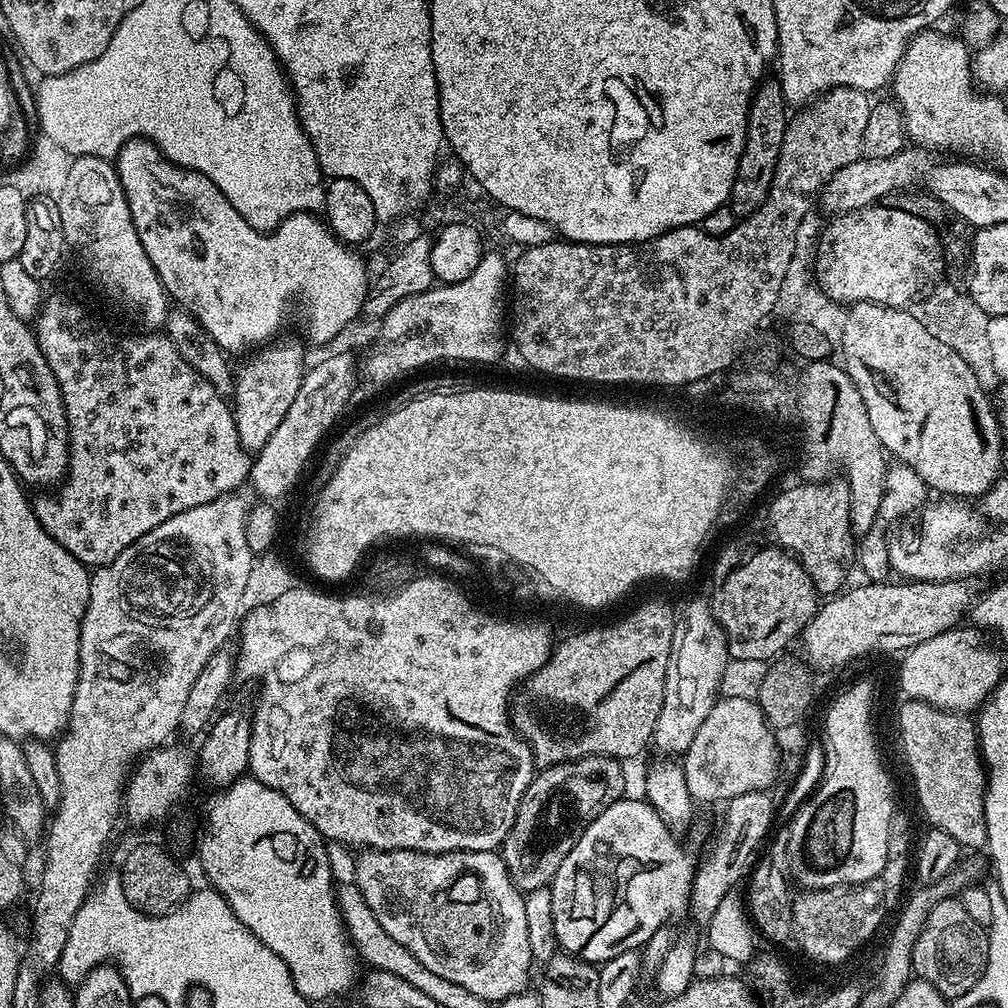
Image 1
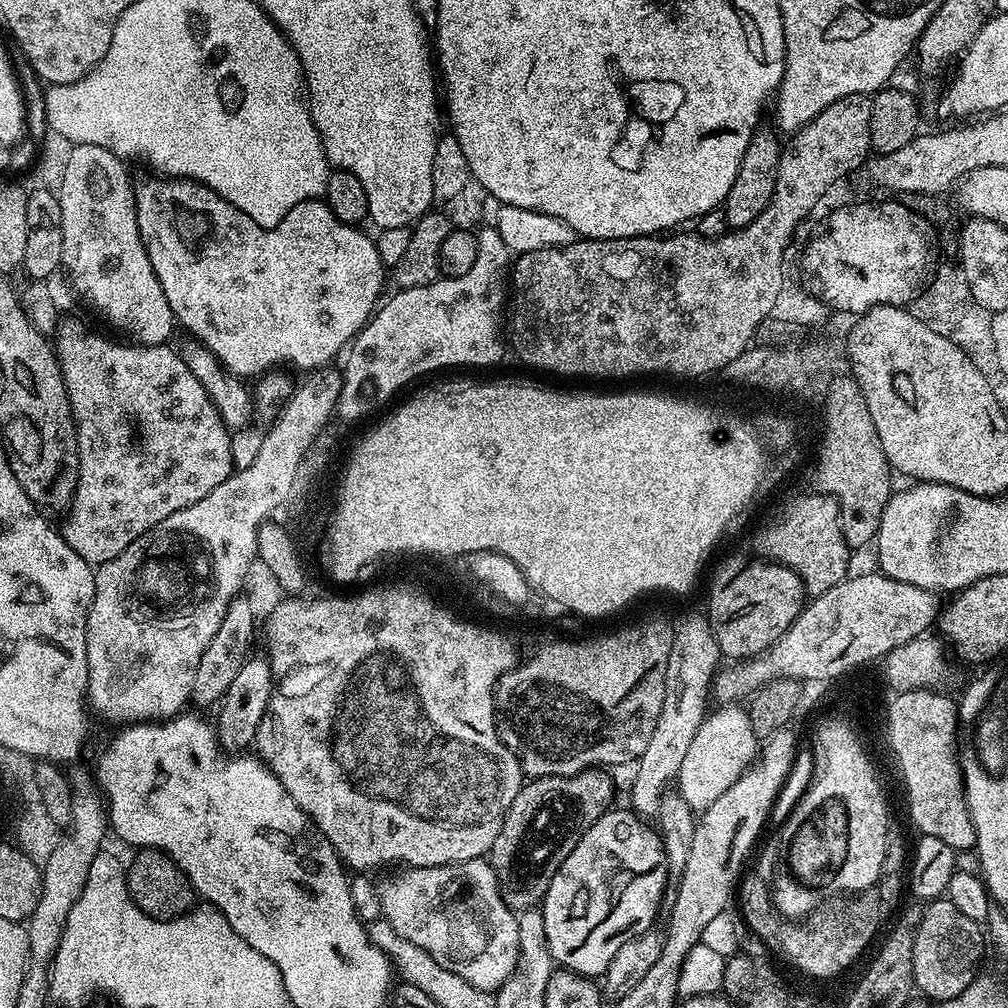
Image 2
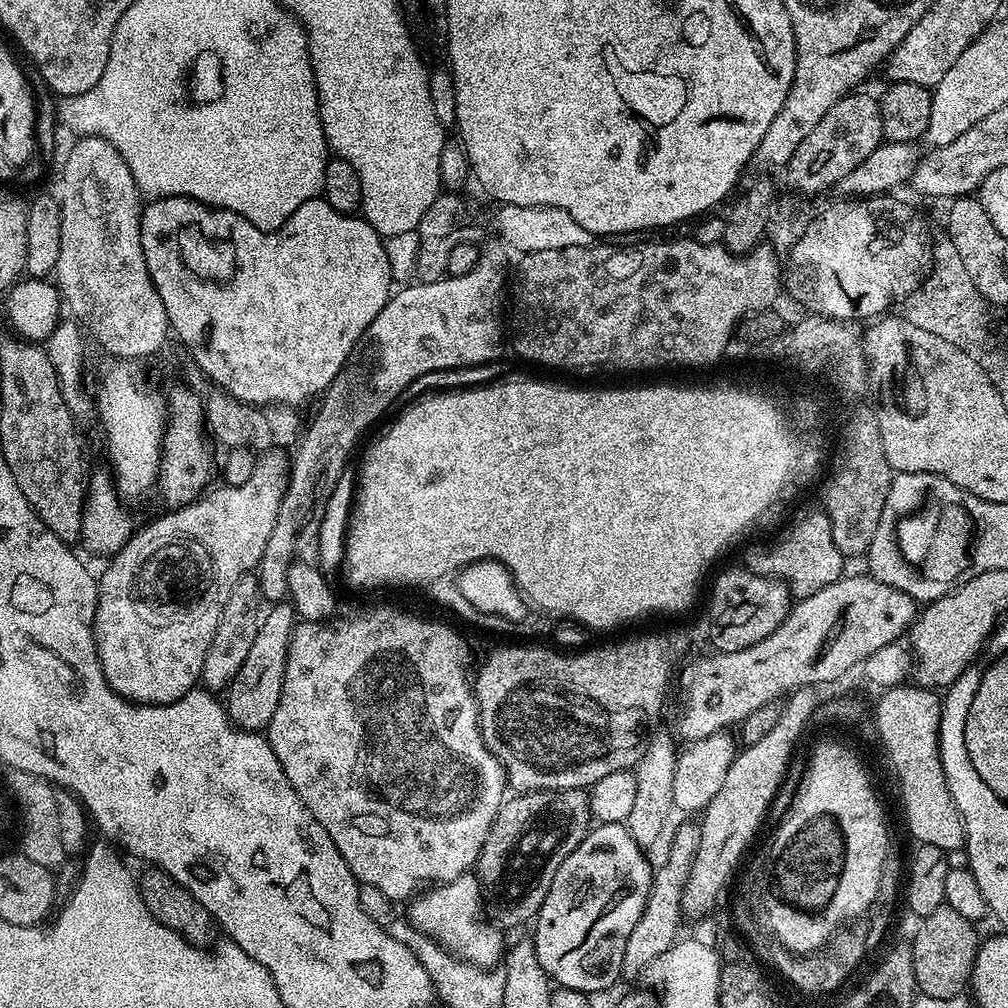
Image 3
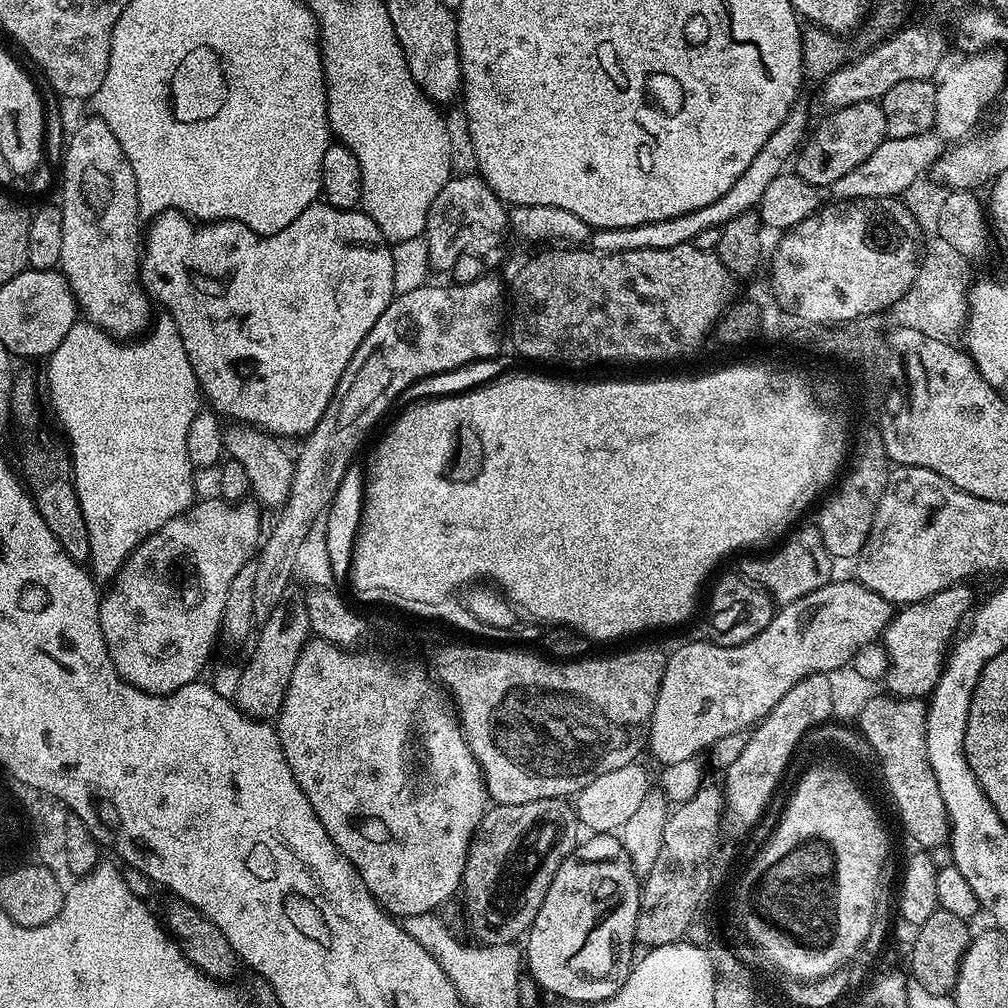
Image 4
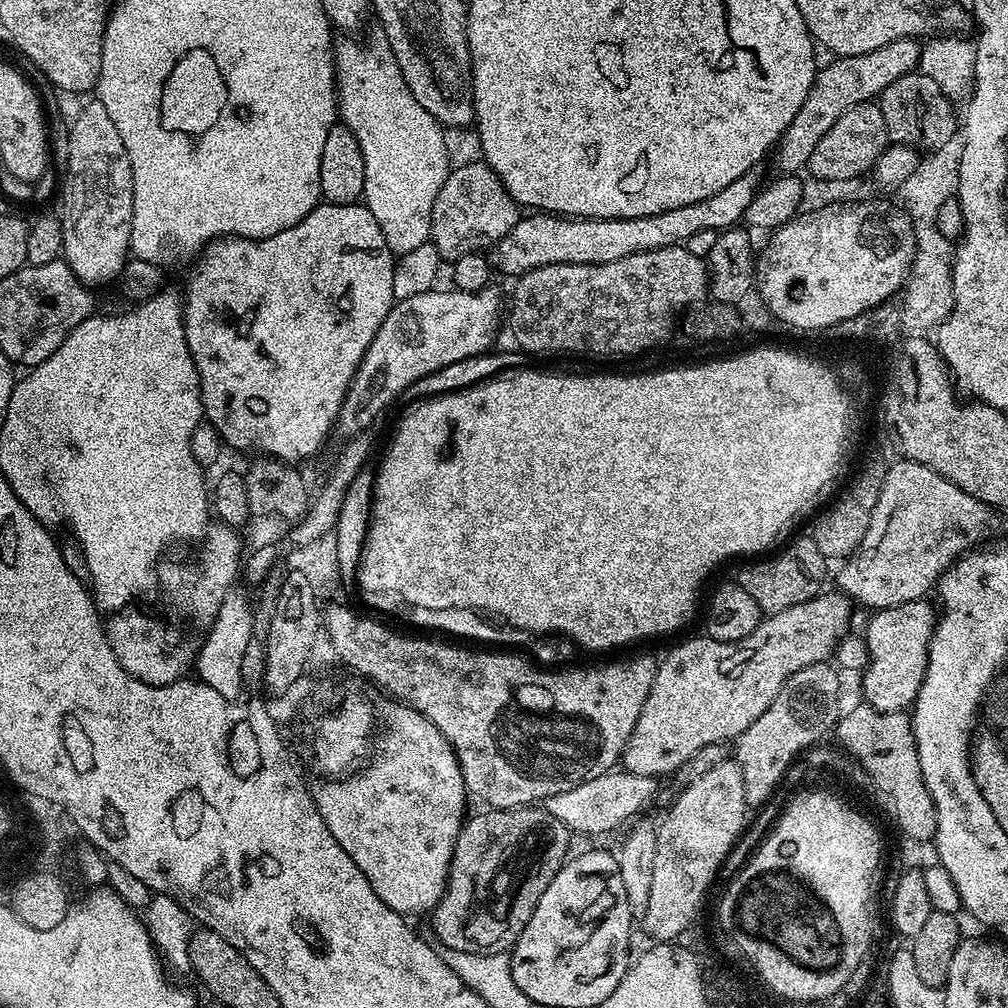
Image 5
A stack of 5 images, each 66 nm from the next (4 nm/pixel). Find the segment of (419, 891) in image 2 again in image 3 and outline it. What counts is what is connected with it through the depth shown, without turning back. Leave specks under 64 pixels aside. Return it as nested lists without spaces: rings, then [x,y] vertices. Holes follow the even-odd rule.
[[[472,874],[454,878],[449,884],[429,887],[407,905],[407,923],[434,938],[450,955],[479,968],[495,968],[506,952],[505,933],[486,919],[486,900],[483,895],[480,897],[480,892],[482,885]]]

